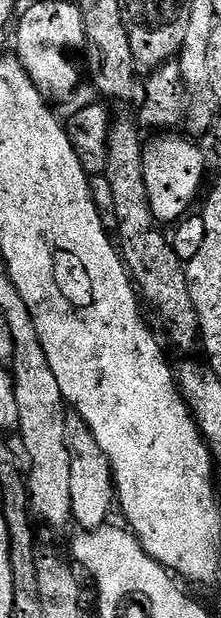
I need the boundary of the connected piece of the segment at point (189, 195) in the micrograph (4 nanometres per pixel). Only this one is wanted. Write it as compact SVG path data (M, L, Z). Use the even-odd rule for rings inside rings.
M160 133L157 139L149 138L144 144L146 193L150 193L150 209L161 225L172 225L185 218L193 210L192 202L199 197L204 183L203 149L196 144L199 142L176 134L180 133Z

